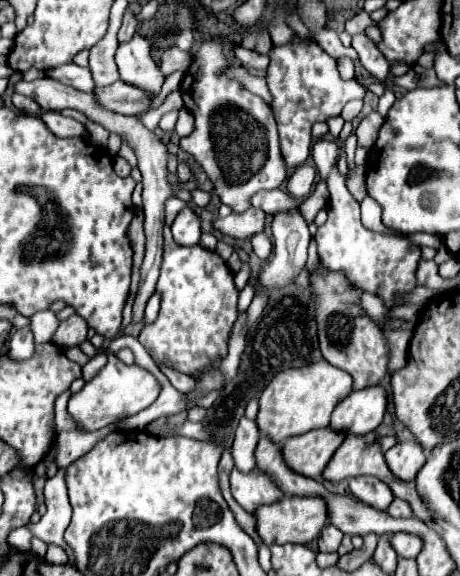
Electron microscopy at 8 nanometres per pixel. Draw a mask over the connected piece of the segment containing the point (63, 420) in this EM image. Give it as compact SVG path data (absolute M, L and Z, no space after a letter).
M68 389L67 393L63 393L57 403L55 403L55 423L57 423L57 431L79 431L77 423L71 421L71 415L65 409L65 399L71 397L71 391Z

